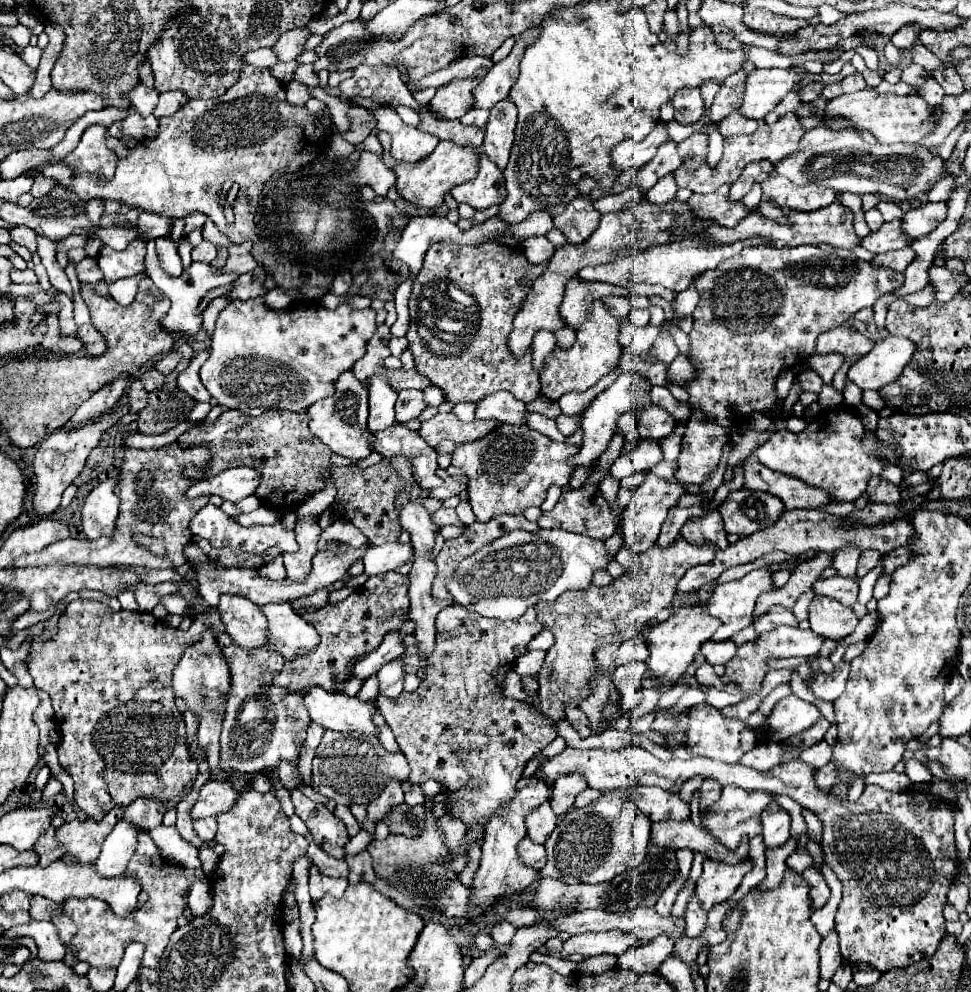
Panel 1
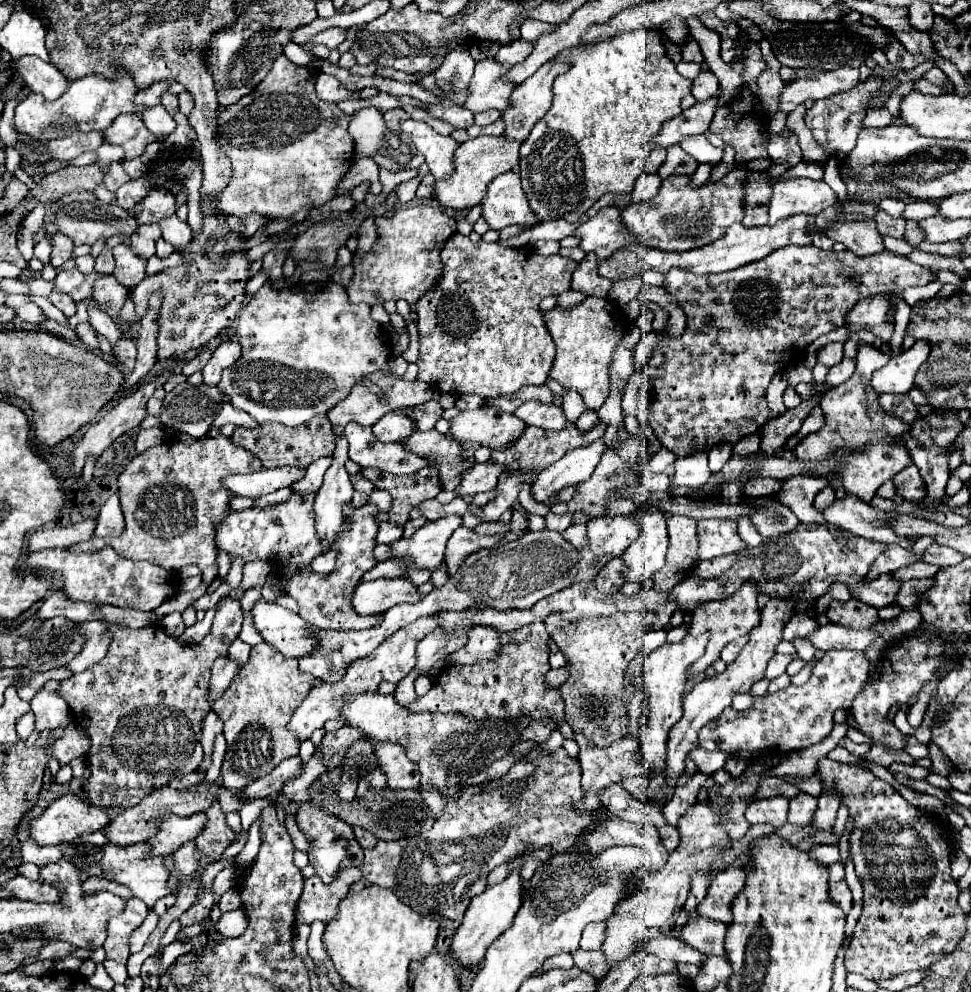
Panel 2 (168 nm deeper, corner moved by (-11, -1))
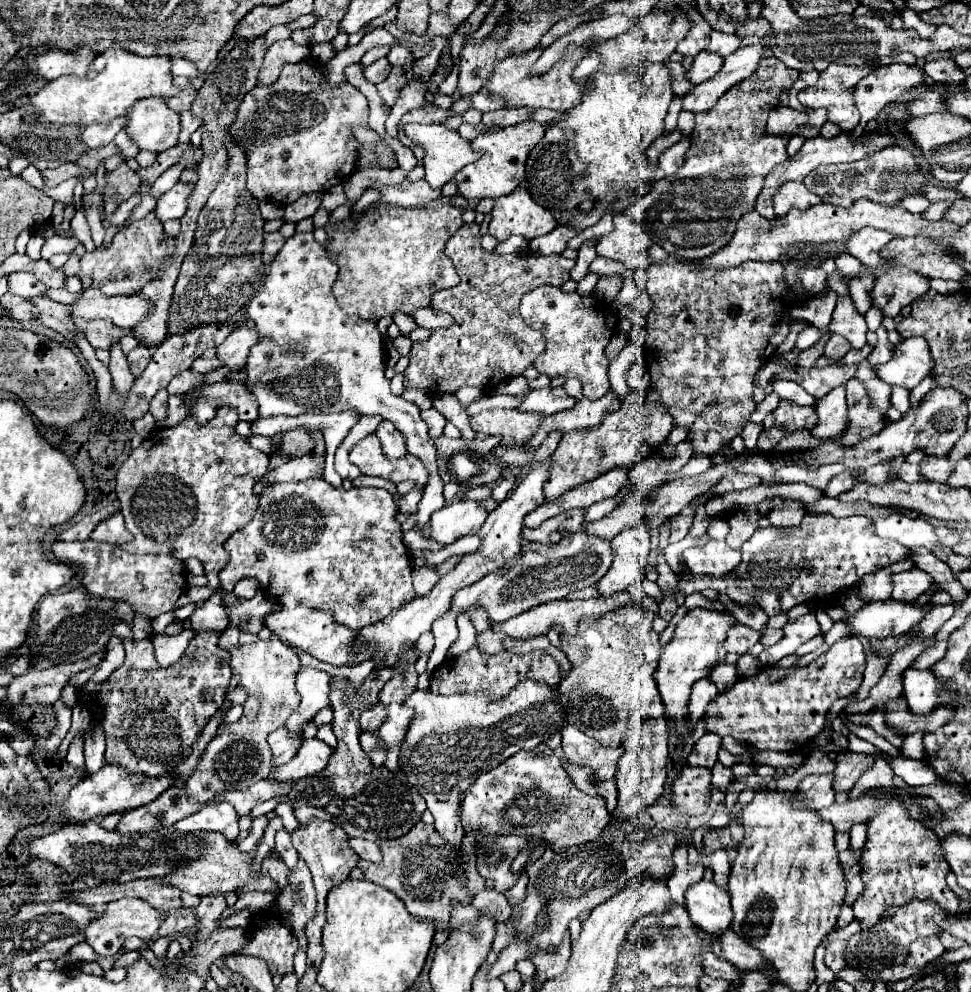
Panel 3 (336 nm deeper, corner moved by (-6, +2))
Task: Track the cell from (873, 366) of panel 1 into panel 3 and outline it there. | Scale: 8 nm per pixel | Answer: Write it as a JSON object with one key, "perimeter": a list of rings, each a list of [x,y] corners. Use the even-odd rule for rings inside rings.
{"perimeter":[[[905,338],[893,352],[893,358],[877,368],[877,376],[891,386],[915,388],[929,372],[935,362],[925,338]]]}

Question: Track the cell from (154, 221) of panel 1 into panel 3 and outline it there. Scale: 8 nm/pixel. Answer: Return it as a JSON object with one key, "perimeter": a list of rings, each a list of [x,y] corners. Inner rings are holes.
{"perimeter":[[[149,212],[145,218],[123,226],[109,246],[99,246],[91,254],[85,254],[81,260],[81,274],[89,274],[93,278],[93,286],[105,296],[137,294],[149,280],[153,280],[153,276],[157,276],[161,260],[169,260],[169,256],[173,256],[173,244],[175,238],[163,232],[163,222]]]}

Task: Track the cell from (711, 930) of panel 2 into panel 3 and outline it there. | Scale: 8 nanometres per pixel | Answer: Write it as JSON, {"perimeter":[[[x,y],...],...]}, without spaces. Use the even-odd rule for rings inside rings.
{"perimeter":[[[727,930],[723,934],[715,934],[713,938],[719,940],[723,948],[723,958],[733,962],[739,970],[761,970],[761,964],[765,964],[765,956],[761,956],[757,948],[749,948],[749,944],[741,940],[741,936],[737,936],[735,932]]]}

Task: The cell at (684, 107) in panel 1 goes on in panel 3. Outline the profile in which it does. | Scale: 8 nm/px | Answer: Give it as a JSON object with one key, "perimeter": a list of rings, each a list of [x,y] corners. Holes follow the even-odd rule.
{"perimeter":[[[703,50],[693,58],[693,66],[689,72],[685,72],[685,78],[691,84],[701,84],[701,82],[713,78],[717,74],[717,70],[721,68],[721,64],[723,64],[723,56]]]}

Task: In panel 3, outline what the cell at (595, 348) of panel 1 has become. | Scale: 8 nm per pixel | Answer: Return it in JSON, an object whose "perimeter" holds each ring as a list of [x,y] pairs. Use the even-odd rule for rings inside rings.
{"perimeter":[[[537,286],[523,296],[521,316],[547,340],[545,352],[533,362],[537,372],[549,378],[567,376],[581,380],[583,396],[589,400],[597,400],[609,390],[609,358],[605,356],[605,346],[617,332],[617,316],[605,302],[595,296],[579,296],[577,292],[567,294],[555,286]]]}

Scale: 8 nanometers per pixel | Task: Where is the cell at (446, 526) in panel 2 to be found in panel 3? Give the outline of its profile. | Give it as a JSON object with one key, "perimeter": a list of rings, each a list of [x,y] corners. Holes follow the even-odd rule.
{"perimeter":[[[473,500],[451,502],[431,516],[429,538],[437,540],[445,546],[453,544],[455,540],[459,540],[463,536],[477,534],[479,526],[485,522],[487,514],[489,512],[481,502],[473,502]]]}

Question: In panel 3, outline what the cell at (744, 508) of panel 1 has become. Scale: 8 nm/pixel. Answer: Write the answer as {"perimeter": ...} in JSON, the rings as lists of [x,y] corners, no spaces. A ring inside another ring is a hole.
{"perimeter":[[[773,510],[767,518],[769,518],[769,522],[771,522],[771,526],[775,526],[775,528],[787,528],[787,526],[797,526],[797,524],[801,524],[801,520],[803,520],[803,516],[805,516],[807,512],[803,512],[803,510],[783,510],[783,512],[779,512],[779,510]]]}

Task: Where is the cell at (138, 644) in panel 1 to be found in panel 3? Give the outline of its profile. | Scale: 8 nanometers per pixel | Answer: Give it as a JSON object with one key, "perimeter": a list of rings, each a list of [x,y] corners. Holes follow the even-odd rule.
{"perimeter":[[[199,632],[189,642],[185,654],[179,662],[167,668],[159,668],[153,658],[151,640],[123,640],[127,658],[121,668],[117,668],[109,682],[103,684],[103,690],[93,696],[95,708],[93,714],[101,718],[101,726],[107,736],[107,752],[105,760],[109,764],[119,764],[129,772],[139,772],[145,776],[163,776],[169,770],[175,770],[191,752],[193,742],[199,738],[201,730],[209,722],[209,718],[223,704],[231,668],[229,668],[229,652],[217,646],[217,632]]]}

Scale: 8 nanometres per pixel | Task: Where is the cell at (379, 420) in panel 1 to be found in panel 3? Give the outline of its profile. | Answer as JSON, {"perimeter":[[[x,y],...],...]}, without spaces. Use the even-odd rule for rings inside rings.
{"perimeter":[[[383,420],[377,428],[377,438],[383,446],[383,452],[389,456],[389,458],[401,458],[407,454],[407,448],[405,448],[405,440],[401,436],[401,432],[393,426],[393,422],[389,420]]]}

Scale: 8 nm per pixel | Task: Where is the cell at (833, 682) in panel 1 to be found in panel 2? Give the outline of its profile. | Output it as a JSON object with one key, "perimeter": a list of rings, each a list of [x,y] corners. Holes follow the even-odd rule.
{"perimeter":[[[828,651],[812,669],[808,683],[802,687],[788,685],[788,689],[778,691],[770,699],[756,699],[750,711],[736,711],[728,707],[702,727],[702,743],[708,751],[724,751],[732,759],[754,761],[770,757],[770,753],[784,755],[794,749],[810,747],[830,735],[834,721],[832,715],[836,709],[850,709],[854,695],[860,691],[862,683],[870,677],[870,665],[864,657],[864,651]]]}

